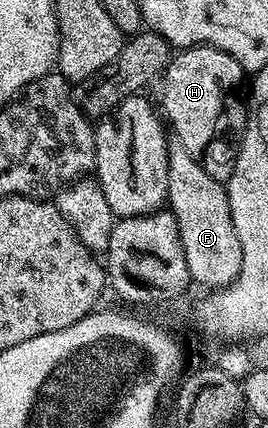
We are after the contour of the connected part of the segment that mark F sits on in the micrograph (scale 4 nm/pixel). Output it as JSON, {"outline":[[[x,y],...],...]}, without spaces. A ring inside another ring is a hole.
{"outline":[[[175,140],[169,144],[169,197],[168,209],[173,211],[175,220],[179,224],[179,240],[183,240],[183,256],[187,256],[189,277],[194,283],[209,286],[210,291],[229,286],[239,276],[241,271],[241,249],[239,236],[235,232],[235,224],[231,220],[231,208],[226,187],[217,182],[202,168],[200,162]]]}

